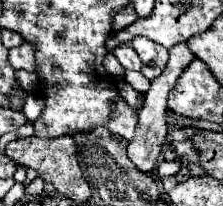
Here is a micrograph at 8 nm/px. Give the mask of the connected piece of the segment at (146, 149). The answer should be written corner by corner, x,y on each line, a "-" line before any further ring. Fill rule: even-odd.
176,44
172,50
170,50
170,60
168,60
168,66
166,70
162,72
162,76
154,78
152,80
152,86
150,90
146,92
146,98
144,98
144,106
140,110
140,120
138,120
138,126
136,126
136,136
134,140
128,144
128,158
134,162
134,166
142,172
150,172
156,162
158,162
158,156
160,156
160,150
162,150
162,144
164,144
164,138
168,134
168,128
166,128
166,120
164,120
164,112
166,112
166,98
170,94
170,90
174,88
176,80
180,78
180,74
184,72
184,68
192,62
194,54
188,50
186,44

